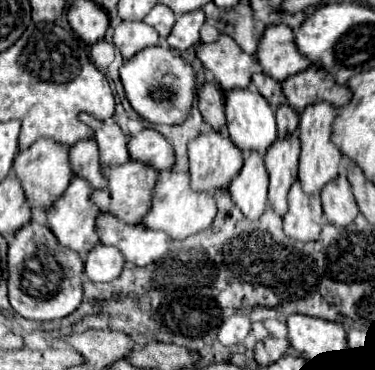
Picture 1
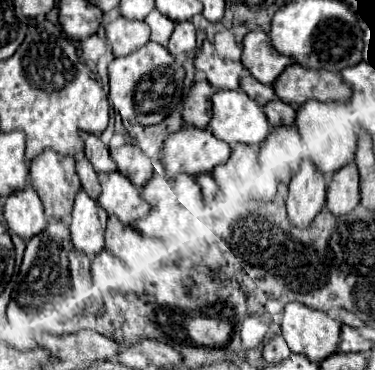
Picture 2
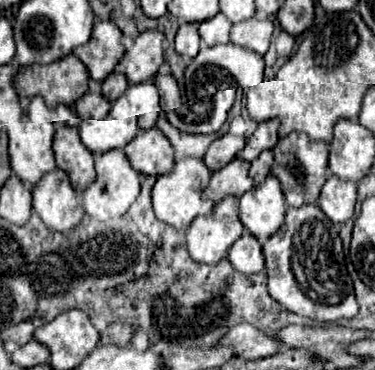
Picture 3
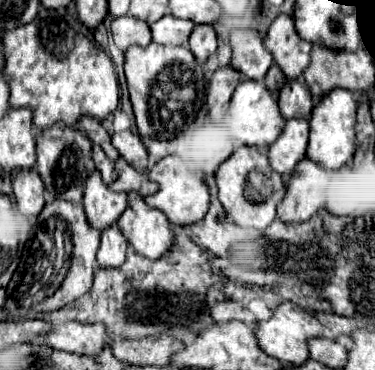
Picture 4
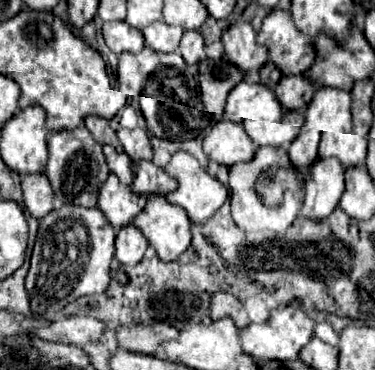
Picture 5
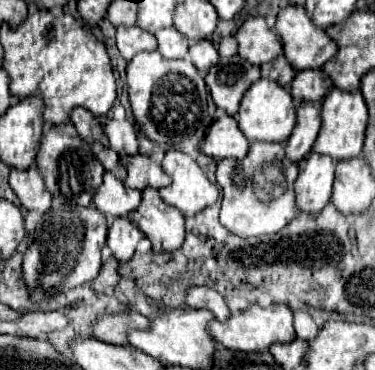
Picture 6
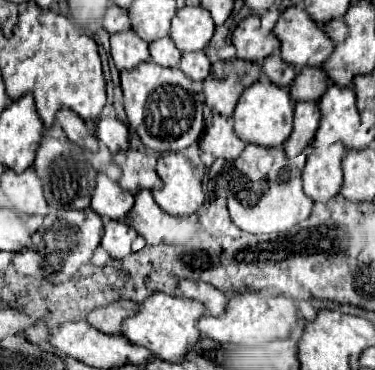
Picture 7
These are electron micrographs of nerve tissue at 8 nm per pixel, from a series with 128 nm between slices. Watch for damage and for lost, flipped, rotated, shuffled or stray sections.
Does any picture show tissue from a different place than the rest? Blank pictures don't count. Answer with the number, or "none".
none

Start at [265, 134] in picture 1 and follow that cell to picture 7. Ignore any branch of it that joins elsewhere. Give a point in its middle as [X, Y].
[264, 116]

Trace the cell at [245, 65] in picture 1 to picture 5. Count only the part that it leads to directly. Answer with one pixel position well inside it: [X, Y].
[239, 43]

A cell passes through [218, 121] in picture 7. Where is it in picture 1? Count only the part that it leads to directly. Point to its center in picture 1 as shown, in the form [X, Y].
[214, 162]

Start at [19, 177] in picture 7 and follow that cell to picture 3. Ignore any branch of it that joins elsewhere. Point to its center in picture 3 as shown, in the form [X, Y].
[338, 198]

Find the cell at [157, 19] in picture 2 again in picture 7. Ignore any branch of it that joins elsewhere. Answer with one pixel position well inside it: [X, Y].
[163, 51]

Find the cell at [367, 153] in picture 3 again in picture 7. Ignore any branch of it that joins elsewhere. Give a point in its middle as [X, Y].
[15, 138]

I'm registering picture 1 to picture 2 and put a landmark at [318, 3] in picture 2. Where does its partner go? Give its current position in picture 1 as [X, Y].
[349, 1]

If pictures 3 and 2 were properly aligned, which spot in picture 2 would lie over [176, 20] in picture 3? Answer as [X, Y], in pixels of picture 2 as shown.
[192, 22]

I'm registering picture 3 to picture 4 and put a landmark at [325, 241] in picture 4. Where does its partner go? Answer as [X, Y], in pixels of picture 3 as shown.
[31, 246]

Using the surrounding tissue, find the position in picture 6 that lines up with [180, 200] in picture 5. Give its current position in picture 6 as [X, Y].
[170, 198]

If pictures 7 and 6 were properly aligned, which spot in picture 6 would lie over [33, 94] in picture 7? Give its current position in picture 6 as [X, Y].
[41, 89]

